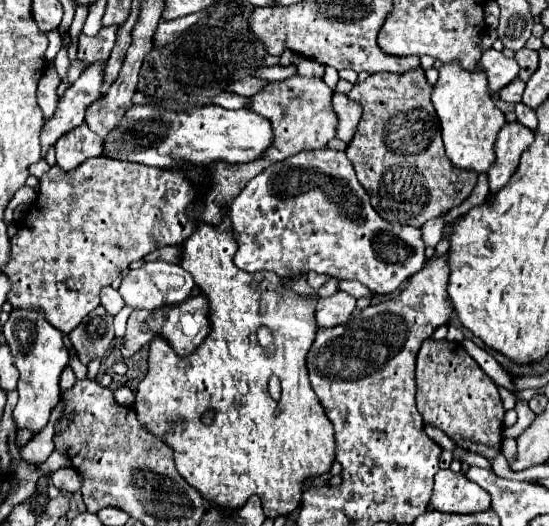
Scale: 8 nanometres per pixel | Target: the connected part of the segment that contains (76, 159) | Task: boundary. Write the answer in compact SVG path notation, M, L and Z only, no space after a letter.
M83 124L63 134L63 138L55 142L55 152L57 152L57 164L63 170L73 170L85 160L103 154L103 138Z

